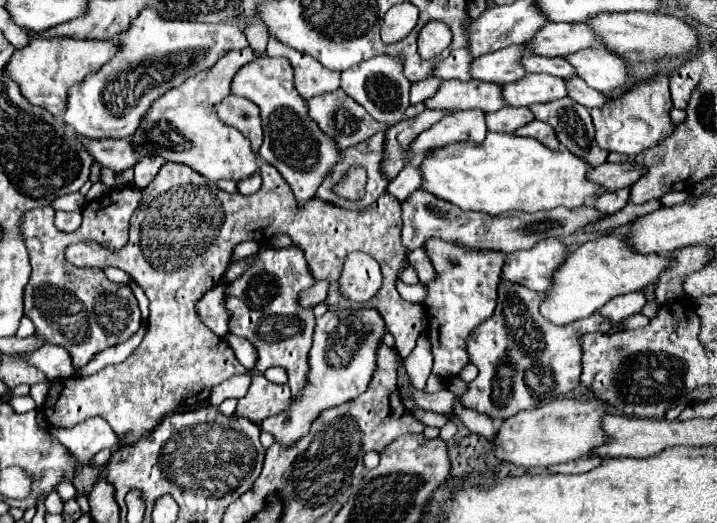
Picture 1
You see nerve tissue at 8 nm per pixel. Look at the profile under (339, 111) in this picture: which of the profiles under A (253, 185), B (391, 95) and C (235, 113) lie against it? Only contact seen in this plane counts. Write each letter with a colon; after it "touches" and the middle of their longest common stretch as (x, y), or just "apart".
A: apart
B: touches (362, 106)
C: apart

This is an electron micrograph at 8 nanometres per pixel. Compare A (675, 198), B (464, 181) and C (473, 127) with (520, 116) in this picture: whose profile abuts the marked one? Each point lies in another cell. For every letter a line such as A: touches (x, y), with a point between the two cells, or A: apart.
A: apart
B: touches (499, 132)
C: touches (485, 122)

